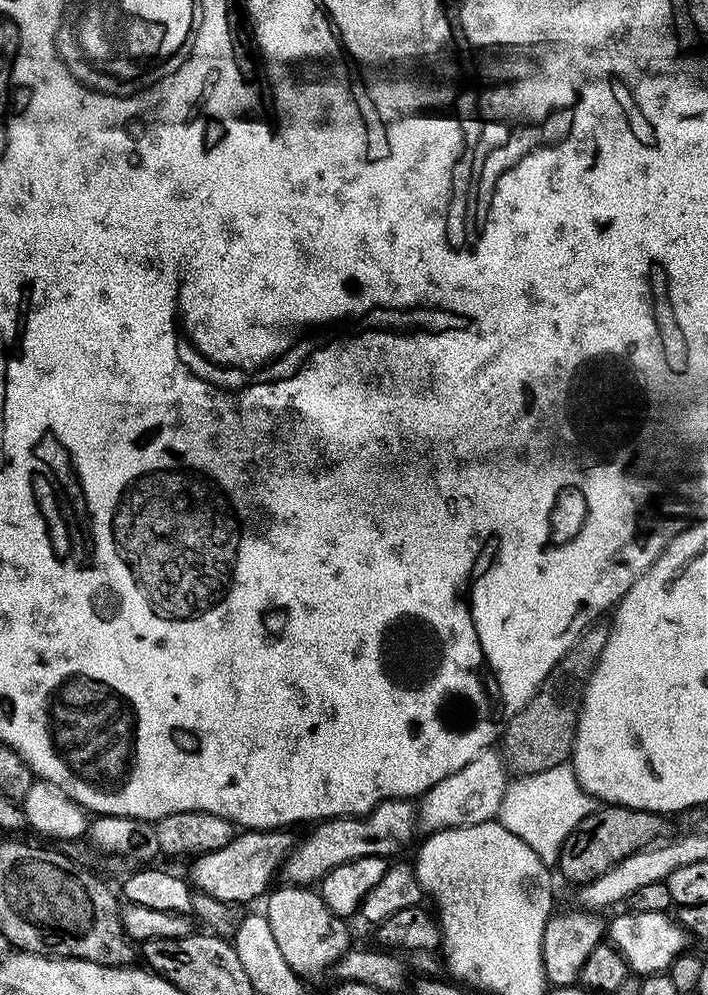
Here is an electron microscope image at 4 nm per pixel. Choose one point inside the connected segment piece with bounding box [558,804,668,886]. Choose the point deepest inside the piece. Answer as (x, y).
(611, 833)

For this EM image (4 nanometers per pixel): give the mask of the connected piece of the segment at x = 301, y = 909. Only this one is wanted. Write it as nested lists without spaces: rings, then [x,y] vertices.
[[[308,886],[283,887],[273,887],[266,896],[268,905],[262,908],[282,957],[301,978],[316,976],[327,968],[329,971],[350,947],[348,928],[344,925],[347,923],[333,914],[319,891]]]

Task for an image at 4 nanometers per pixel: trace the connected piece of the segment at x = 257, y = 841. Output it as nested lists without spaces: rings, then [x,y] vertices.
[[[247,829],[237,833],[226,846],[208,853],[197,855],[186,873],[189,883],[220,901],[232,904],[248,902],[269,891],[274,874],[296,845],[296,838],[287,829]]]

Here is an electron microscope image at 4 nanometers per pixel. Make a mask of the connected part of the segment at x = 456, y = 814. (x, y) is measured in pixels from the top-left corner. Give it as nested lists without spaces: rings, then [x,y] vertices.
[[[485,749],[462,770],[448,775],[421,797],[417,809],[417,825],[422,832],[424,830],[424,833],[431,834],[444,829],[489,823],[499,815],[502,798],[505,797],[509,783],[503,757],[495,749]]]

